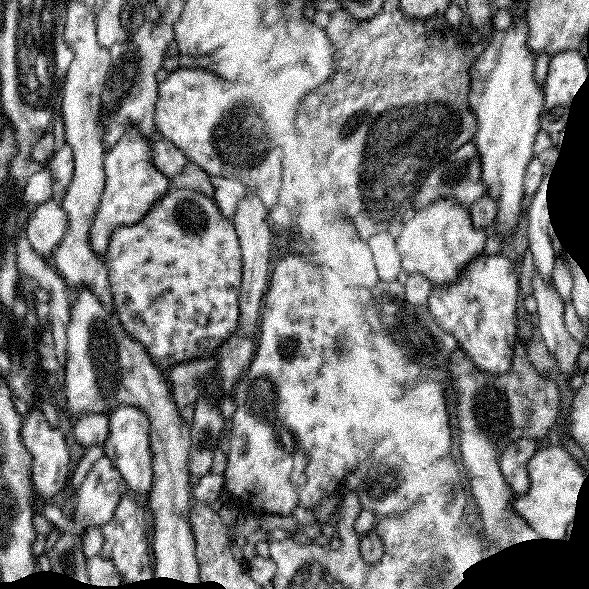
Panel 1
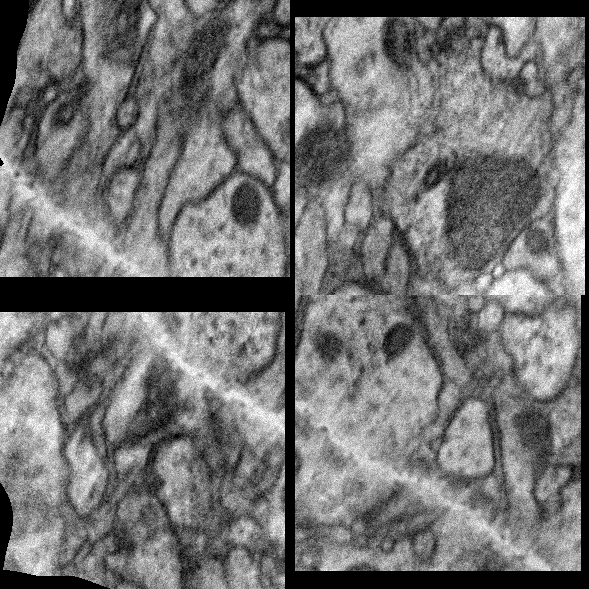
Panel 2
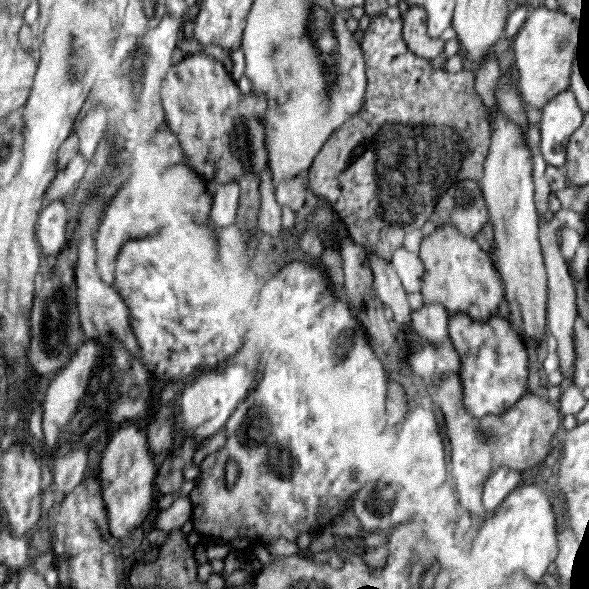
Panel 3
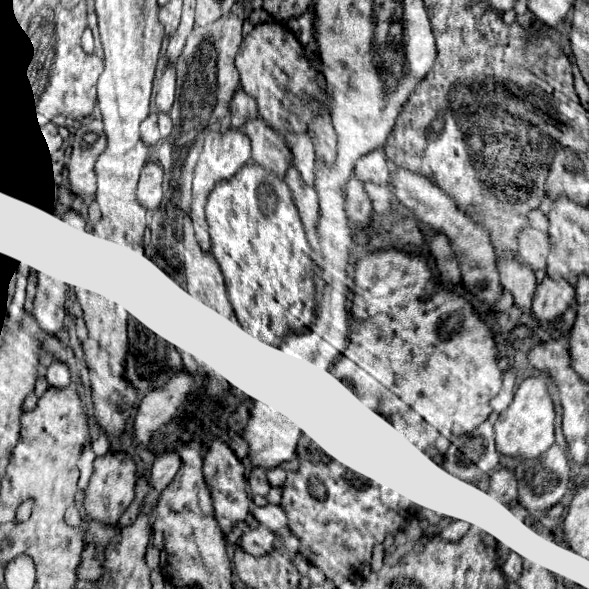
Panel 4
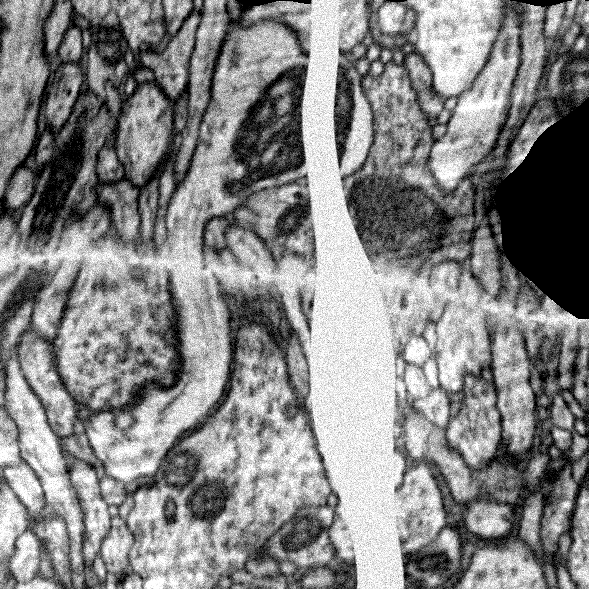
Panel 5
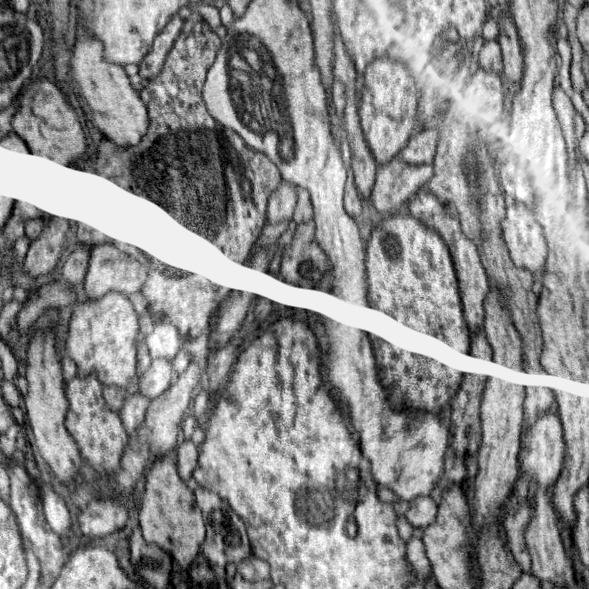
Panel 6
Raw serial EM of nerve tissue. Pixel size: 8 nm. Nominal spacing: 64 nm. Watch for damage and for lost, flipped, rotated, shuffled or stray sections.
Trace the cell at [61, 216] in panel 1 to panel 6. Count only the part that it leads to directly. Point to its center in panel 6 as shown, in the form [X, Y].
[525, 241]

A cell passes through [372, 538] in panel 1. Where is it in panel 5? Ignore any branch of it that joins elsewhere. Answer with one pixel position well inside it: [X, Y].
[319, 580]

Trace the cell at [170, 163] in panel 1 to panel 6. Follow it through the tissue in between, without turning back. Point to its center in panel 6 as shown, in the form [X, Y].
[421, 149]

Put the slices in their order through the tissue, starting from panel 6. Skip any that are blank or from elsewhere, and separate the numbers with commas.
6, 5, 4, 3, 2, 1

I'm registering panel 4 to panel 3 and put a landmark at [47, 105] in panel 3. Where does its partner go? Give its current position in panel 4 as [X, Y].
[119, 95]

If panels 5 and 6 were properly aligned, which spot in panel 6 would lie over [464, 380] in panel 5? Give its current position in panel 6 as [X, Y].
[103, 378]

